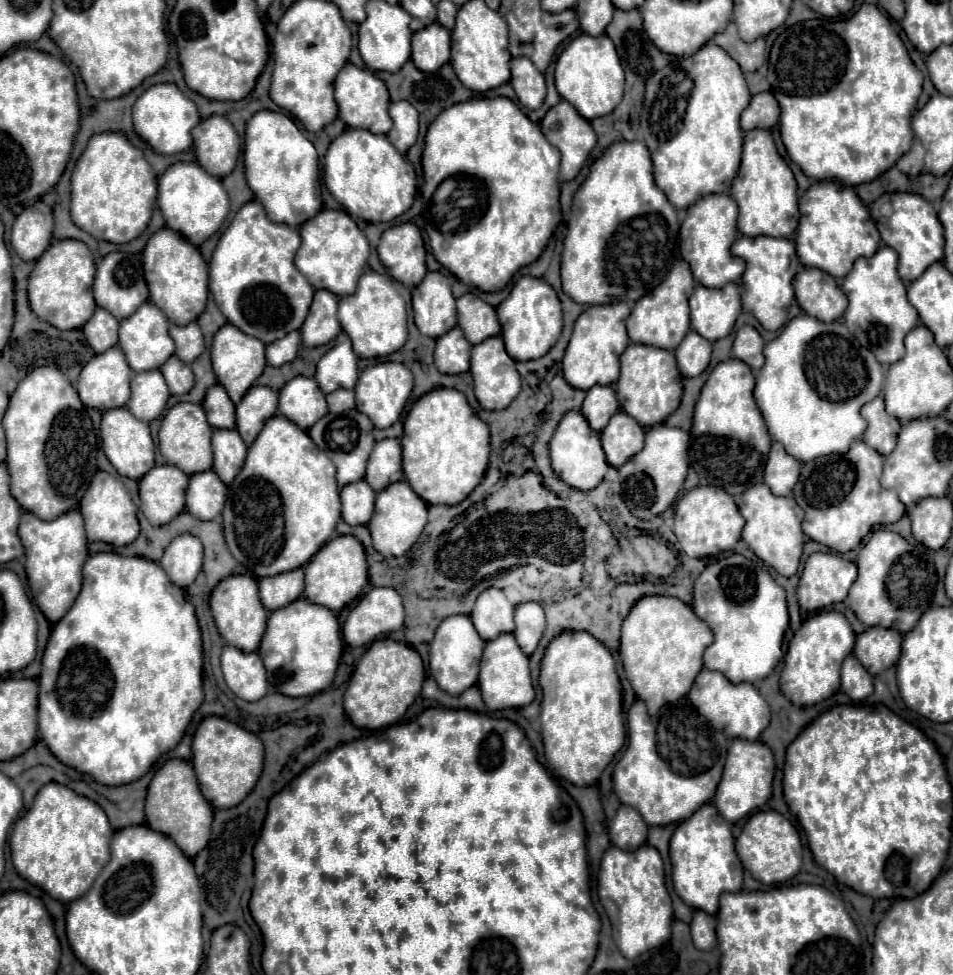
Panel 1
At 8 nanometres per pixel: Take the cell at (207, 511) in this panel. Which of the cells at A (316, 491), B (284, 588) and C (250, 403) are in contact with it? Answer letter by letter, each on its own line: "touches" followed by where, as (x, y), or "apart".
A: touches (225, 500)
B: apart
C: apart

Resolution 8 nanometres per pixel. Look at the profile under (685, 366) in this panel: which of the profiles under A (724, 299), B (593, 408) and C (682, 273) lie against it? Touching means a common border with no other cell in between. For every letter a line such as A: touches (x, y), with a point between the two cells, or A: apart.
A: touches (701, 335)
B: apart
C: touches (682, 340)

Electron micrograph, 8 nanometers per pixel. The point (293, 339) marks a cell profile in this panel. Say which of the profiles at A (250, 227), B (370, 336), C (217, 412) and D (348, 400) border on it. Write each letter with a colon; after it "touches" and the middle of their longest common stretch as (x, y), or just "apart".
A: touches (283, 336)
B: apart
C: apart
D: apart

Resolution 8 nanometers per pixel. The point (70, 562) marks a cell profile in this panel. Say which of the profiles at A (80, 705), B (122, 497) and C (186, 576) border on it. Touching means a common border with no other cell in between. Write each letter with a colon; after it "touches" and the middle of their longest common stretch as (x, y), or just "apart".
A: touches (77, 595)
B: touches (83, 526)
C: apart

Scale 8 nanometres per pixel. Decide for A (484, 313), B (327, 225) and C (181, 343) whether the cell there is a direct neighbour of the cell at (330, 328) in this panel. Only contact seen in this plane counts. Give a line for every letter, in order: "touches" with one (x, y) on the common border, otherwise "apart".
A: apart
B: touches (328, 291)
C: apart

